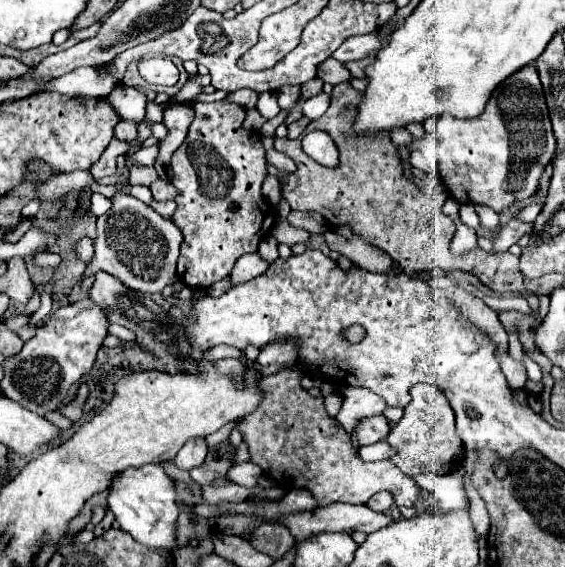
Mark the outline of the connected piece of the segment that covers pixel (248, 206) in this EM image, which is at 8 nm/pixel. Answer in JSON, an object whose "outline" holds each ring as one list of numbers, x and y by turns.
{"outline":[[221,100,221,102,195,102,195,120,189,128,189,134,185,138,185,142,173,152,171,156,171,170,173,170,173,186,177,188,177,196,175,196,175,204,177,204,177,210,175,214,171,216,173,224,179,226,181,234,183,234,183,244,181,244,181,254,179,254,179,278,191,286,191,288,209,288,213,282,217,280,223,280,231,274,235,262,247,254,247,252,257,252,257,246,259,242,271,232,273,228,273,218,271,218,271,224,265,224,267,216,269,216,269,204,265,202,263,194,261,194,261,184,263,184,263,178,267,174,267,162,265,162,265,148,263,148,263,142,261,142,261,136,253,130,243,130,243,120,245,120,245,108,235,104,235,102,229,102,229,100]]}

